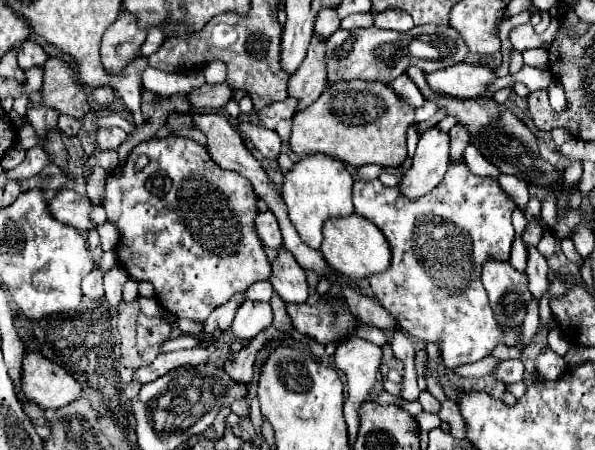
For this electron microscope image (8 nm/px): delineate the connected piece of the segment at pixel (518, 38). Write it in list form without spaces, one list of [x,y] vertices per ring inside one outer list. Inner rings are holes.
[[[552,19],[550,27],[544,33],[536,33],[534,27],[528,25],[520,25],[510,33],[510,41],[514,45],[514,49],[518,51],[526,51],[526,49],[538,49],[538,47],[550,47],[550,43],[556,39],[556,27],[562,27],[560,21]]]

